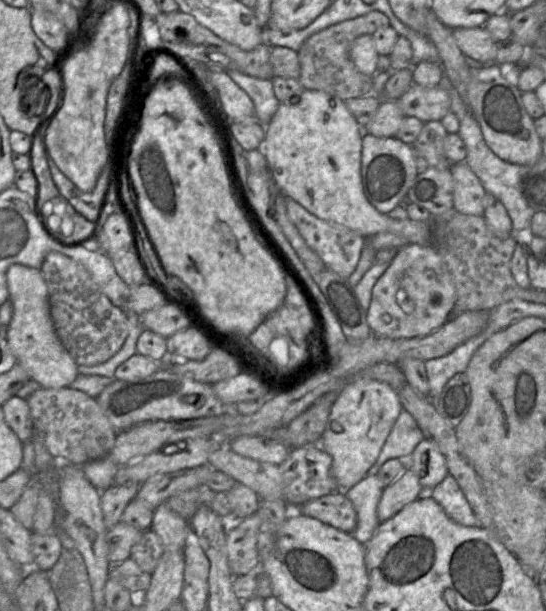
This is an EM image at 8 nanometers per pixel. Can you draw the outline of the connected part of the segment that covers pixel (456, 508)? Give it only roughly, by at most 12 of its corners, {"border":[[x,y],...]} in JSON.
{"border":[[448,474],[432,498],[455,523],[479,522],[456,480]]}

